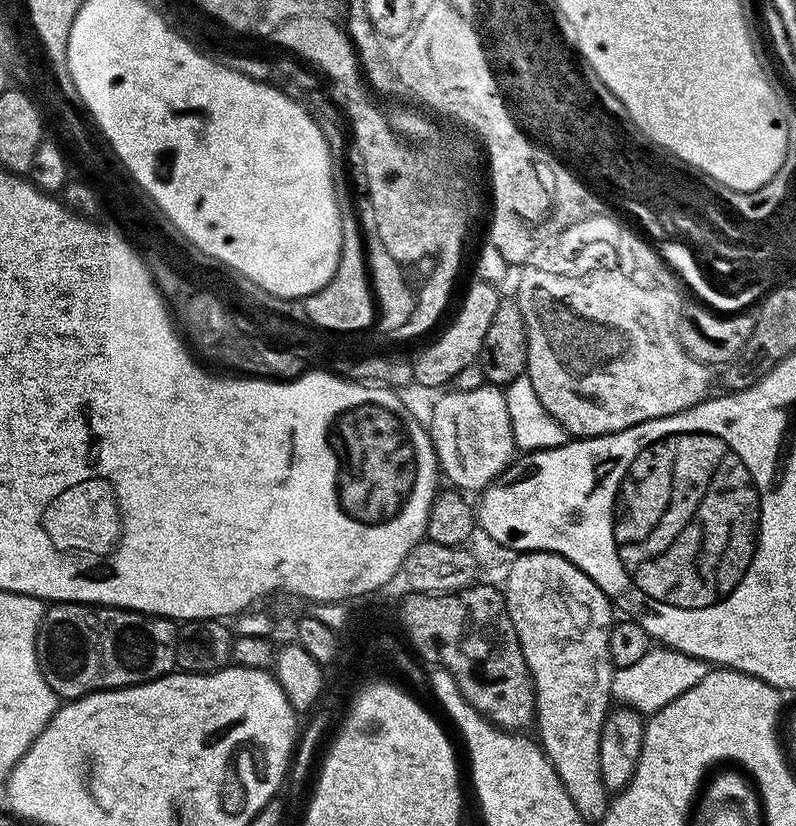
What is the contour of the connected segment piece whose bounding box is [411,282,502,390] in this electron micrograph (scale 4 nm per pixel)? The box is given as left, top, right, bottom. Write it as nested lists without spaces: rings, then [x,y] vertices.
[[[475,283],[469,286],[468,293],[465,294],[464,301],[461,302],[460,309],[456,312],[456,317],[448,324],[448,329],[433,344],[426,345],[411,361],[413,378],[421,389],[443,389],[445,386],[451,385],[455,376],[461,373],[466,366],[475,364],[481,359],[482,353],[485,351],[486,334],[502,296],[501,293],[496,293],[498,288],[495,283]]]

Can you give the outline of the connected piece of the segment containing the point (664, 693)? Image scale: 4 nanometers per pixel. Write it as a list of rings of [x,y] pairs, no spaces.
[[[654,646],[645,657],[633,666],[615,669],[611,682],[611,697],[625,707],[633,708],[637,712],[652,716],[663,709],[676,697],[680,697],[686,690],[693,689],[698,682],[706,678],[712,670],[711,665],[692,655],[682,654],[673,648]]]

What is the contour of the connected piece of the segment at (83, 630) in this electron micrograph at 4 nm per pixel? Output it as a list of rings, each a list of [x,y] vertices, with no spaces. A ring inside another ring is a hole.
[[[56,602],[45,611],[44,621],[36,635],[36,656],[40,660],[40,673],[61,701],[79,700],[81,696],[89,696],[92,692],[110,692],[114,688],[132,688],[136,684],[149,684],[169,675],[176,668],[176,645],[178,643],[178,628],[173,621],[162,616],[150,616],[147,612],[134,612],[130,608],[110,608],[102,604],[69,604]]]

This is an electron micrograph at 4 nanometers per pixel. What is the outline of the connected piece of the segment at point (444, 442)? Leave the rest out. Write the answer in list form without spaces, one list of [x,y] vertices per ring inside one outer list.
[[[485,384],[476,390],[451,389],[437,396],[428,429],[441,473],[455,489],[481,493],[512,466],[518,452],[505,393],[497,385]]]

